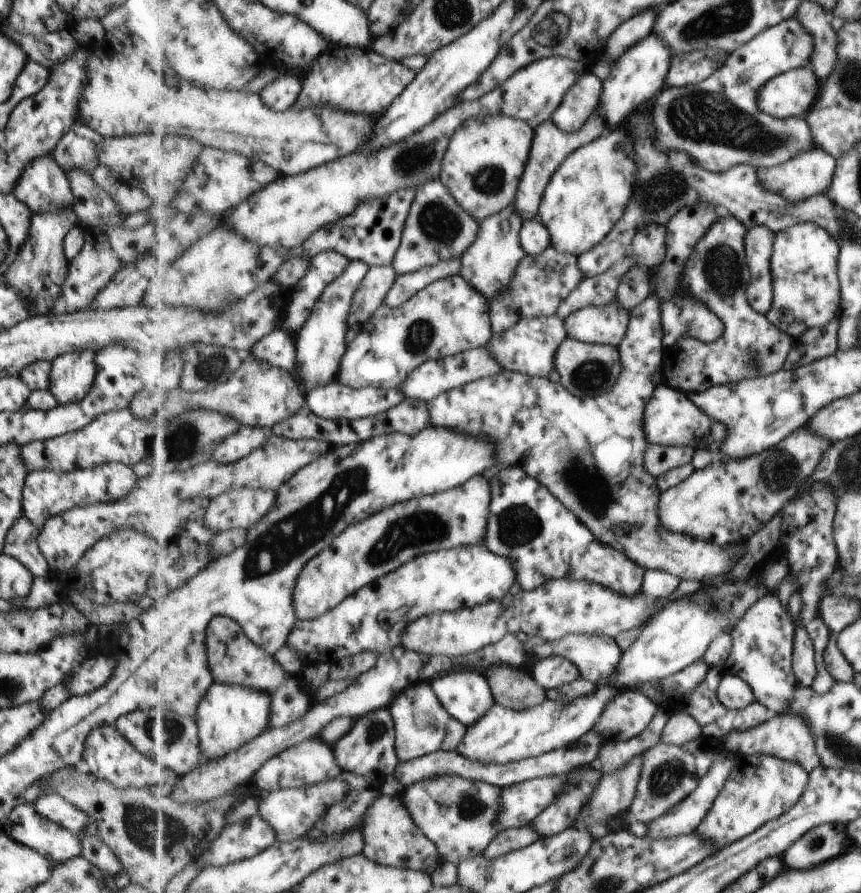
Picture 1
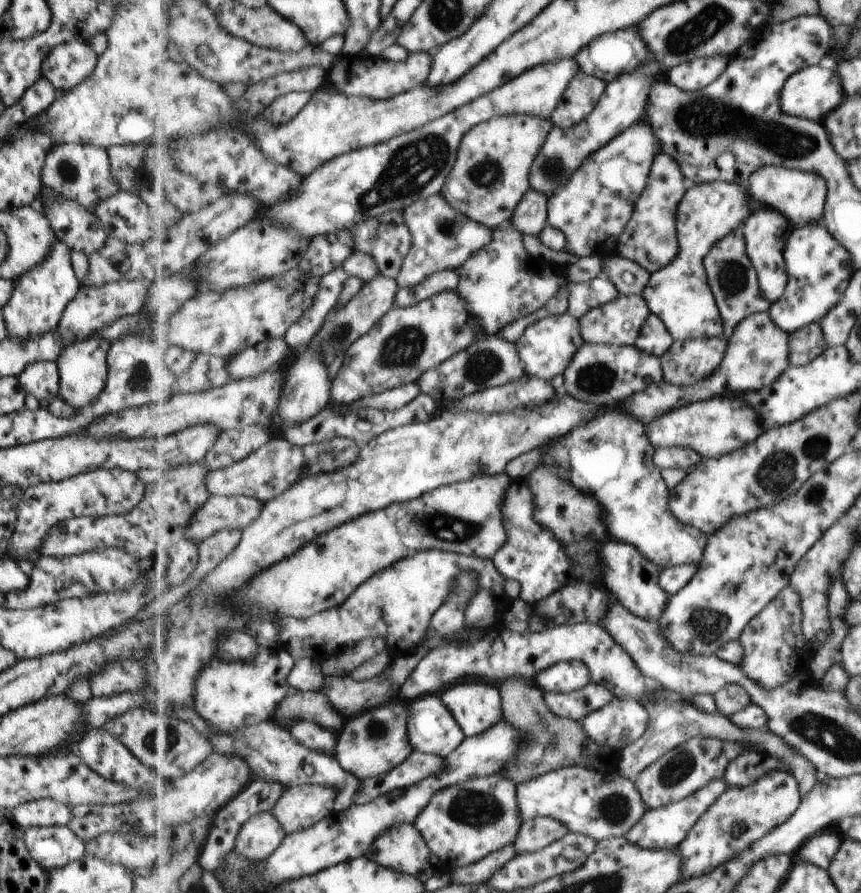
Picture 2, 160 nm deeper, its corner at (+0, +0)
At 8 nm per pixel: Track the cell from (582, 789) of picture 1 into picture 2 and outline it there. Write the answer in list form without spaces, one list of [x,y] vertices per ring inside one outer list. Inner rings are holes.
[[[537,817],[534,821],[523,822],[514,847],[517,855],[534,853],[561,840],[568,832],[568,826],[561,821]]]

